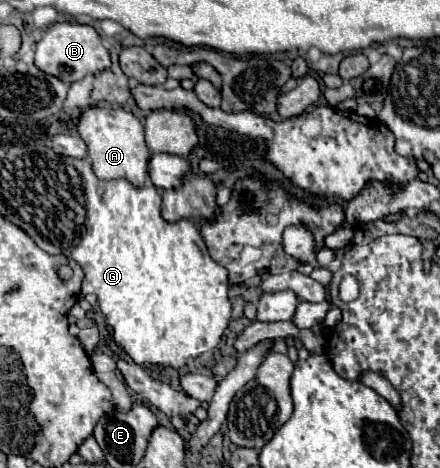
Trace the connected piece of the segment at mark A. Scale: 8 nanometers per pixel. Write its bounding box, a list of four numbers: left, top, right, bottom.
[78,107,152,187]

